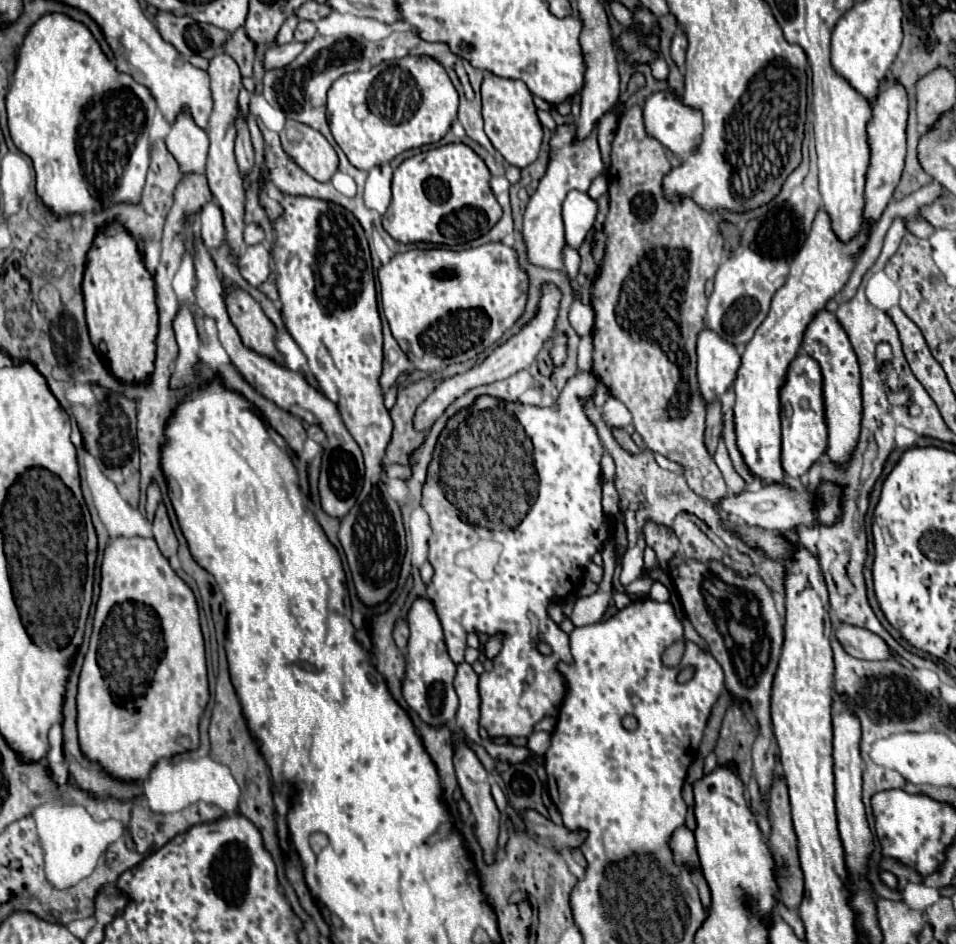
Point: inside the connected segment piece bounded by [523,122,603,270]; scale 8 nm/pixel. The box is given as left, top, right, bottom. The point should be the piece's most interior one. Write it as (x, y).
(573, 164)

